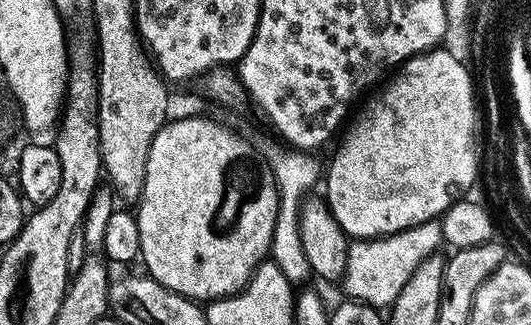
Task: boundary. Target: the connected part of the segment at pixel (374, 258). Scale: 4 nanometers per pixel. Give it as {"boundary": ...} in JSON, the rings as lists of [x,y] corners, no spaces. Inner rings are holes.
{"boundary":[[[439,220],[427,221],[389,237],[356,239],[348,246],[348,262],[342,288],[349,298],[365,301],[368,305],[390,307],[398,299],[398,293],[410,280],[418,265],[433,256],[443,244],[442,225]]]}

